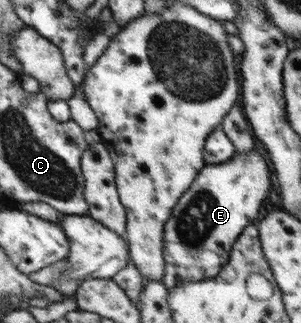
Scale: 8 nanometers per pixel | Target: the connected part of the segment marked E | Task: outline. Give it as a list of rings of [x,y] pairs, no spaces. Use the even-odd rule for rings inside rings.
[[[254,149],[246,154],[234,154],[222,164],[207,165],[201,171],[192,188],[180,198],[164,232],[166,273],[163,282],[169,289],[179,286],[182,282],[201,282],[217,276],[219,269],[227,262],[232,244],[241,234],[243,227],[255,220],[257,210],[267,196],[271,175],[265,160]]]

